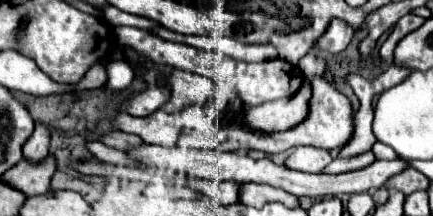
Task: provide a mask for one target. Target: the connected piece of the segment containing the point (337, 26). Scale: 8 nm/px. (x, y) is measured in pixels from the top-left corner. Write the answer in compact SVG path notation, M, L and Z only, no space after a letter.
M332 20L330 26L328 26L328 30L324 32L324 36L318 40L316 48L318 50L328 50L332 54L338 54L338 52L342 52L350 44L354 32L356 30L352 26L348 26L346 22Z

